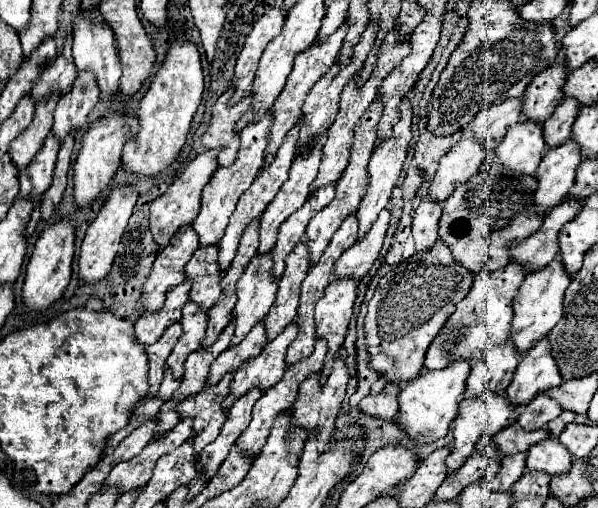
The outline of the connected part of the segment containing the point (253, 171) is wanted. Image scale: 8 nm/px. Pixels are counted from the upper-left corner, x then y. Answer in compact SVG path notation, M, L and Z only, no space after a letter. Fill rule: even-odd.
M268 111L258 123L252 123L246 129L242 129L240 131L240 149L238 149L236 161L232 165L228 165L228 167L218 169L214 173L214 177L210 179L210 183L204 187L204 191L202 191L202 209L200 209L200 215L196 217L196 221L192 223L192 229L200 237L200 247L218 245L220 239L224 237L228 217L234 213L240 195L254 183L254 179L256 179L256 175L258 175L260 167L262 167L270 125L272 125L272 111Z

